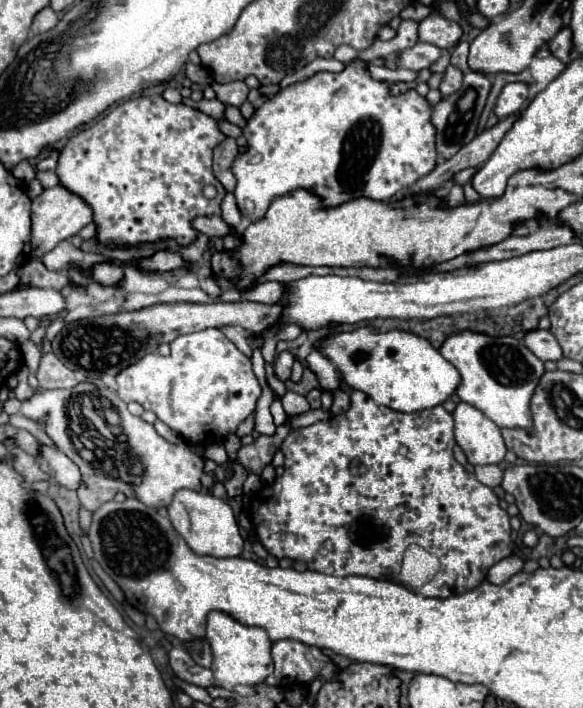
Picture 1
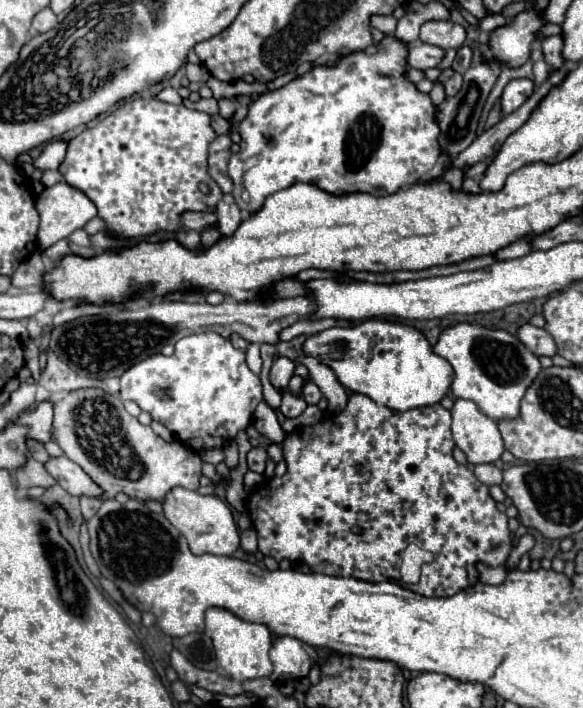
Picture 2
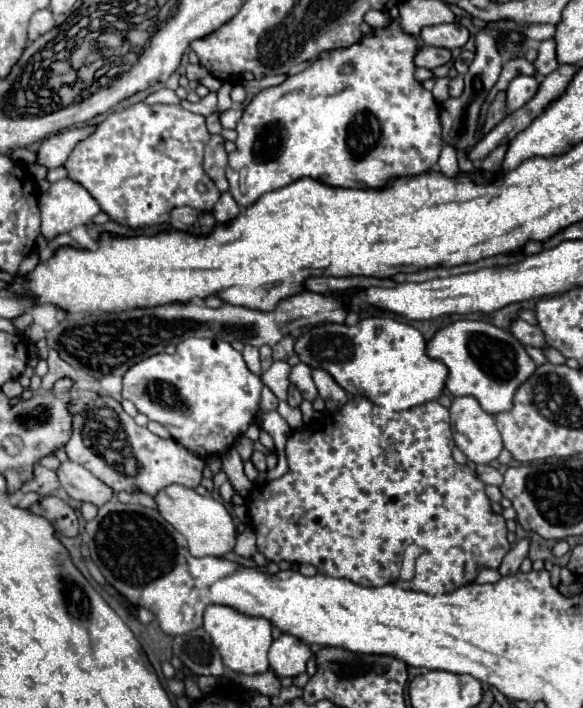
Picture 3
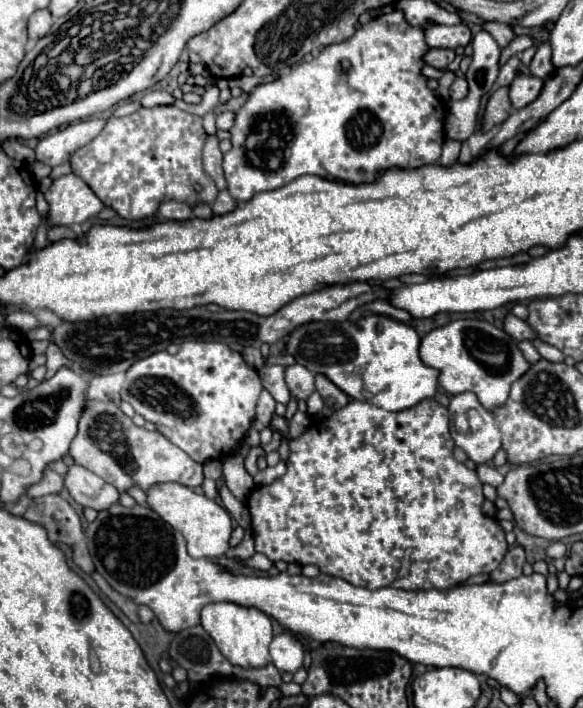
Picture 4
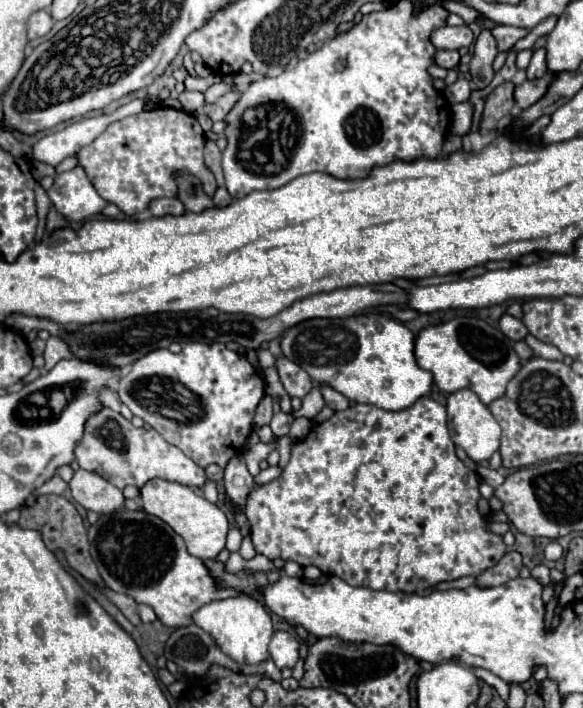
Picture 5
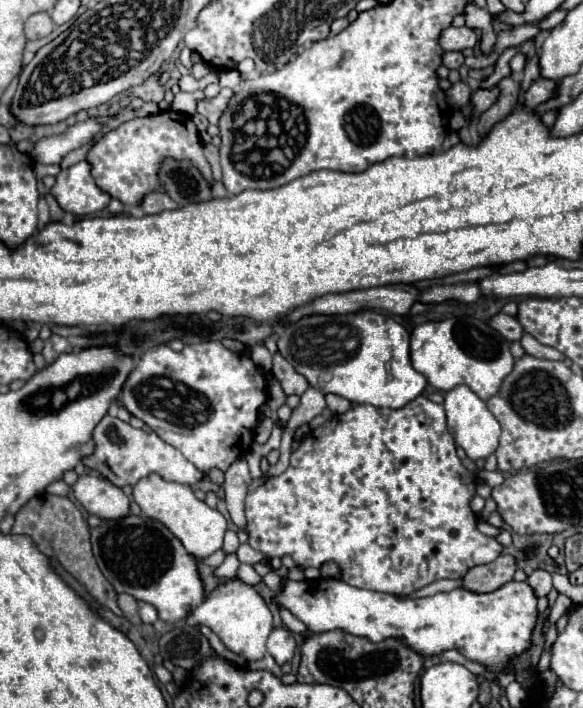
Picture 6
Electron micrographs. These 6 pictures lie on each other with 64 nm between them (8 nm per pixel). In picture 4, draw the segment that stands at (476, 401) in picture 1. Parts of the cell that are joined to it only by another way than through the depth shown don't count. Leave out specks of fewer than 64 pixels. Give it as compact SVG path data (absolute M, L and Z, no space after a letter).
M460 318L442 328L432 330L420 344L424 364L440 370L440 386L450 394L474 392L486 410L506 404L510 386L526 374L530 362L518 348L518 342L502 328L484 320Z

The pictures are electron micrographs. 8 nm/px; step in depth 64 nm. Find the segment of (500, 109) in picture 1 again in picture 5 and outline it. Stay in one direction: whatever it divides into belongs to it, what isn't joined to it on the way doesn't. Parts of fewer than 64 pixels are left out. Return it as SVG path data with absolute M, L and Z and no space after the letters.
M546 74L538 80L524 80L522 84L516 84L514 88L514 100L524 110L532 106L532 102L538 102L544 96L544 90L548 88L548 82L552 82L552 76Z

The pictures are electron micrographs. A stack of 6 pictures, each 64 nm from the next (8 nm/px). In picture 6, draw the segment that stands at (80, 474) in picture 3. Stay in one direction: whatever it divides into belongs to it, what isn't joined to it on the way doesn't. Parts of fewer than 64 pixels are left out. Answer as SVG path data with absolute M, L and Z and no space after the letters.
M82 474L72 486L74 498L98 518L122 518L130 512L130 498L98 474Z

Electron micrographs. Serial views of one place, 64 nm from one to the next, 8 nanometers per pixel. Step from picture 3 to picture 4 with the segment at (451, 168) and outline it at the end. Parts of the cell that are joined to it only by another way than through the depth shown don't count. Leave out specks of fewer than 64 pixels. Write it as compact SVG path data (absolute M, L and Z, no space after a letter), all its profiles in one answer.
M446 139L444 141L442 156L440 156L440 166L452 166L452 164L458 160L458 152L460 152L460 144Z

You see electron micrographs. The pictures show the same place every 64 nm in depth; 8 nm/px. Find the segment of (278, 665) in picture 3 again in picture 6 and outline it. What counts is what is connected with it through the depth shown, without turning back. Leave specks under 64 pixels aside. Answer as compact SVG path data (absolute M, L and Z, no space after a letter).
M274 628L270 638L268 638L268 652L276 660L276 664L286 664L292 662L294 652L296 652L296 640L294 634L286 628Z

